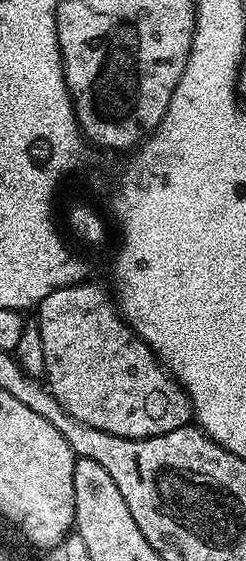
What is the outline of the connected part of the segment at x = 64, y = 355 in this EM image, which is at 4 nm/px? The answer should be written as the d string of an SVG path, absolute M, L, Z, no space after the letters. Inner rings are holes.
M90 283L69 284L66 288L52 290L48 298L36 305L41 345L44 346L44 383L56 402L60 402L76 422L84 422L84 426L129 440L168 434L187 427L192 420L192 409L186 391L159 364L153 350L122 319L115 301L106 297L100 285Z

